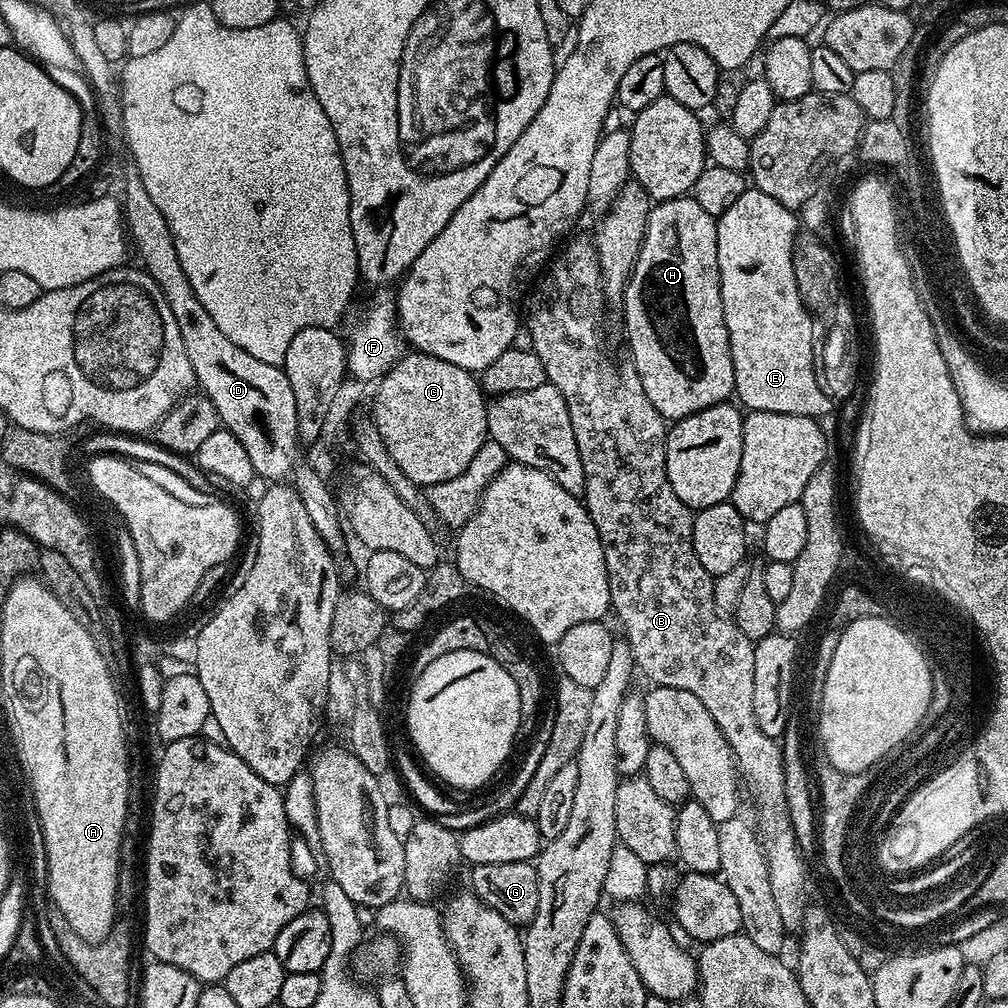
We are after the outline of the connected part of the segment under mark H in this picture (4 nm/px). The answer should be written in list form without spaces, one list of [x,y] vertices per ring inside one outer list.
[[[691,195],[653,203],[648,214],[644,245],[632,267],[632,279],[624,290],[622,307],[628,348],[632,351],[630,362],[636,367],[646,398],[650,398],[654,410],[658,410],[668,422],[723,404],[736,390],[730,338],[722,310],[716,222],[717,217],[706,214]]]

